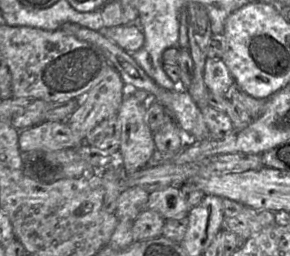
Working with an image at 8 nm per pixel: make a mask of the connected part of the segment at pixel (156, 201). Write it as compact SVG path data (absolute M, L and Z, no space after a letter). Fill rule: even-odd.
M167 186L150 192L146 208L157 212L165 220L188 216L191 209L182 197L179 186Z

